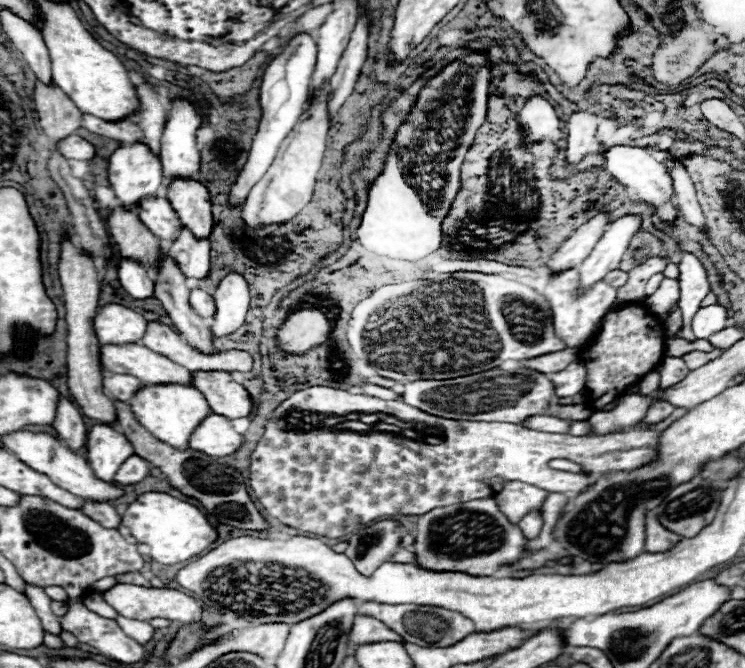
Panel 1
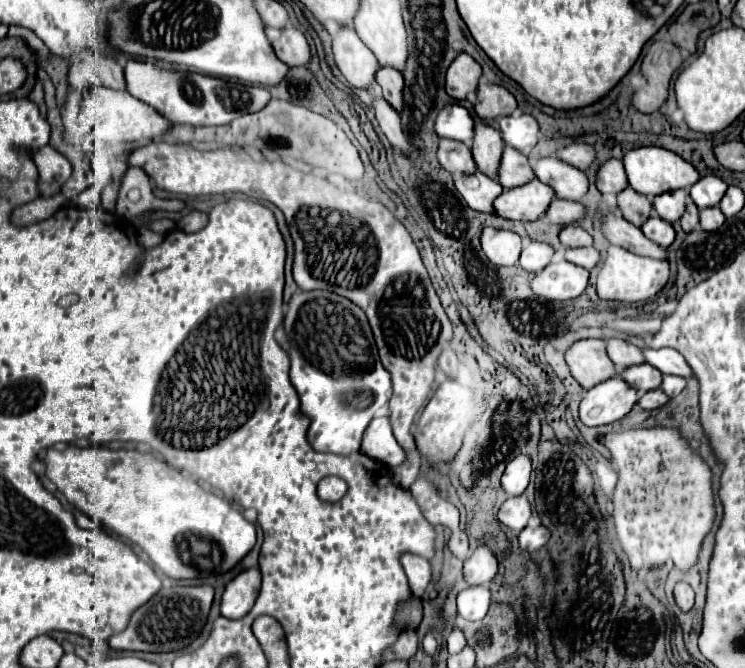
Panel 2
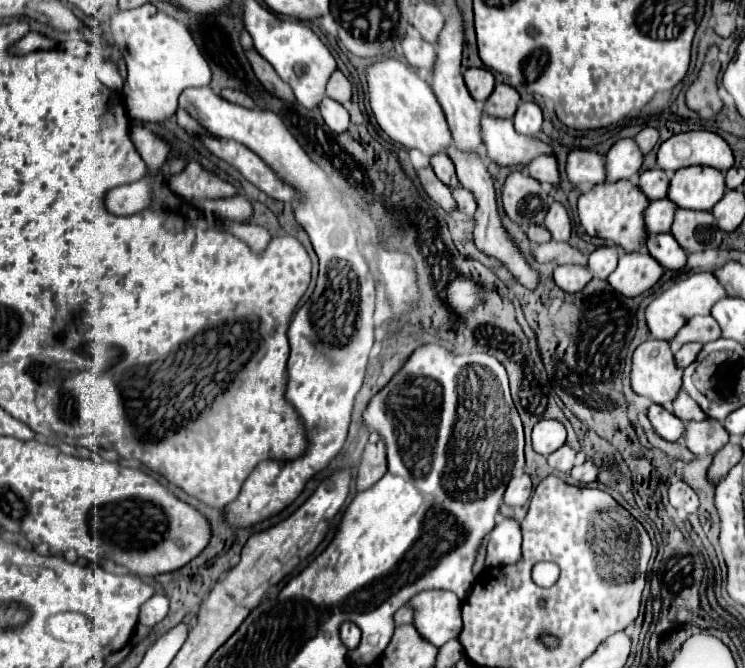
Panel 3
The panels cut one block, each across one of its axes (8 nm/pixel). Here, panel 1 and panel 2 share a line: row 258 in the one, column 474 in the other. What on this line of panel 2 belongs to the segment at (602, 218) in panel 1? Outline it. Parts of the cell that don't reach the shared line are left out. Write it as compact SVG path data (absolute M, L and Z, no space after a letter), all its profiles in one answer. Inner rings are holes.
M482 542L472 550L470 558L464 562L464 578L468 584L488 584L498 572L498 558L490 544Z

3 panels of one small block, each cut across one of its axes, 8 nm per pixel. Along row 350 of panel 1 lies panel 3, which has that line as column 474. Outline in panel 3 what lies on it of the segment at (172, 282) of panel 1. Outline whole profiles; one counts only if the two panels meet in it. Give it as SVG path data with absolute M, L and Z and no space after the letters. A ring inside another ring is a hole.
M456 188L452 190L452 196L456 200L456 208L460 214L464 214L466 218L474 218L476 212L476 200L472 200L472 194L466 188Z

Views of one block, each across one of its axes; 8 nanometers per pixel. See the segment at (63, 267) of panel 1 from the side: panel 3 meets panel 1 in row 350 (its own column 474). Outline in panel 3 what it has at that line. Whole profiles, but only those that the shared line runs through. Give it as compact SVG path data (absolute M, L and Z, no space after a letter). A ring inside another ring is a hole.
M468 68L464 72L464 80L476 102L486 102L494 90L494 76L486 68Z

